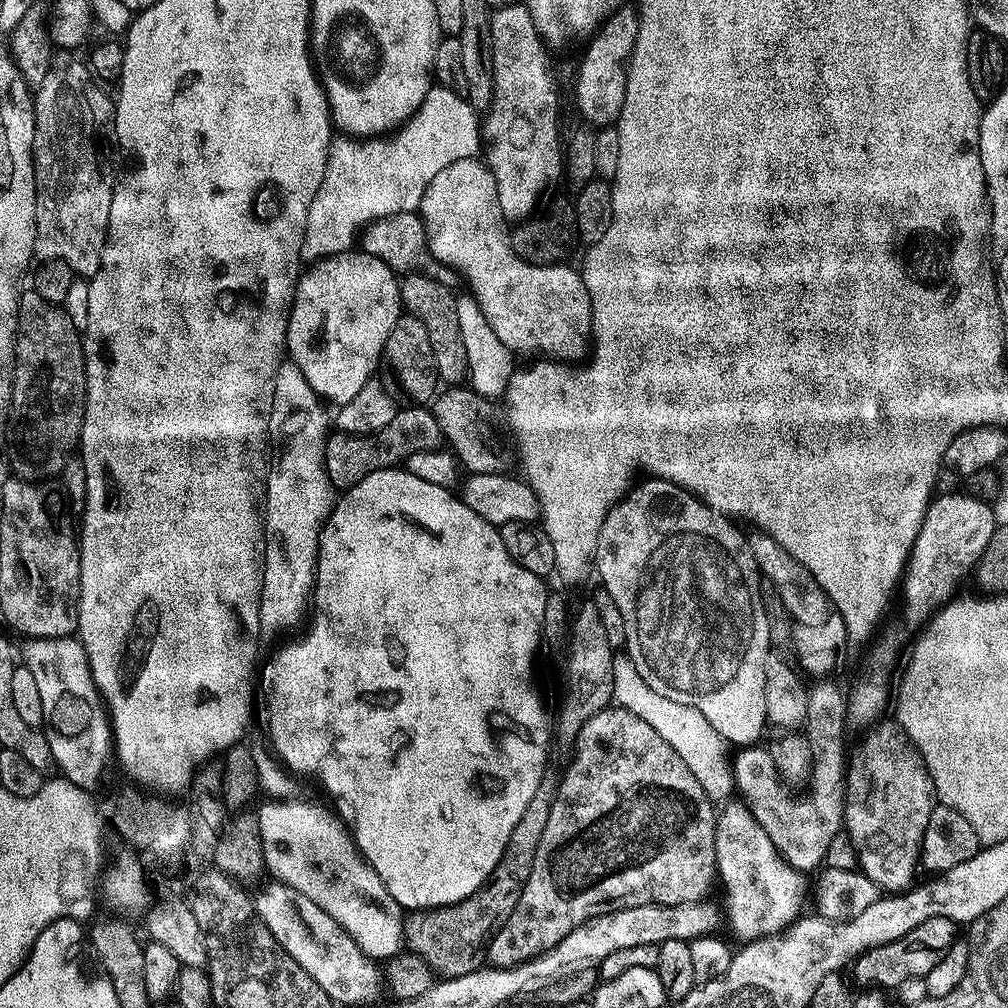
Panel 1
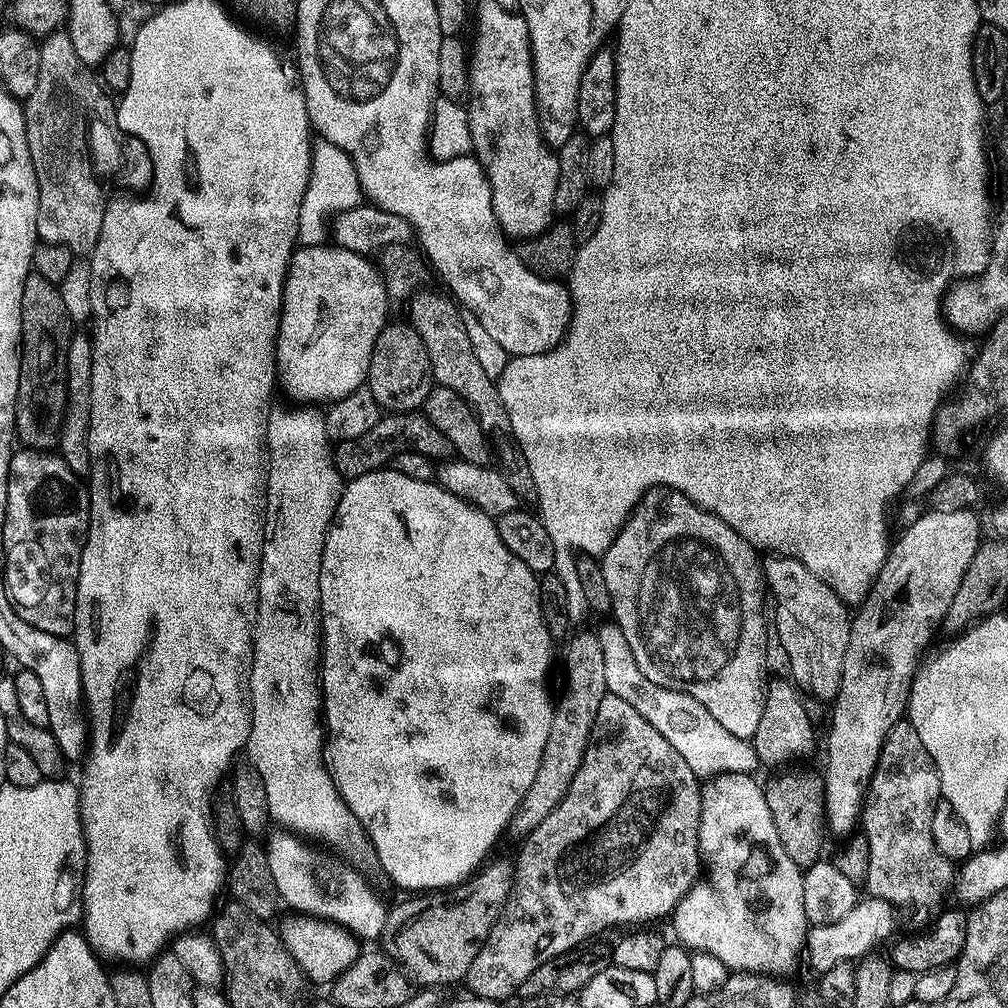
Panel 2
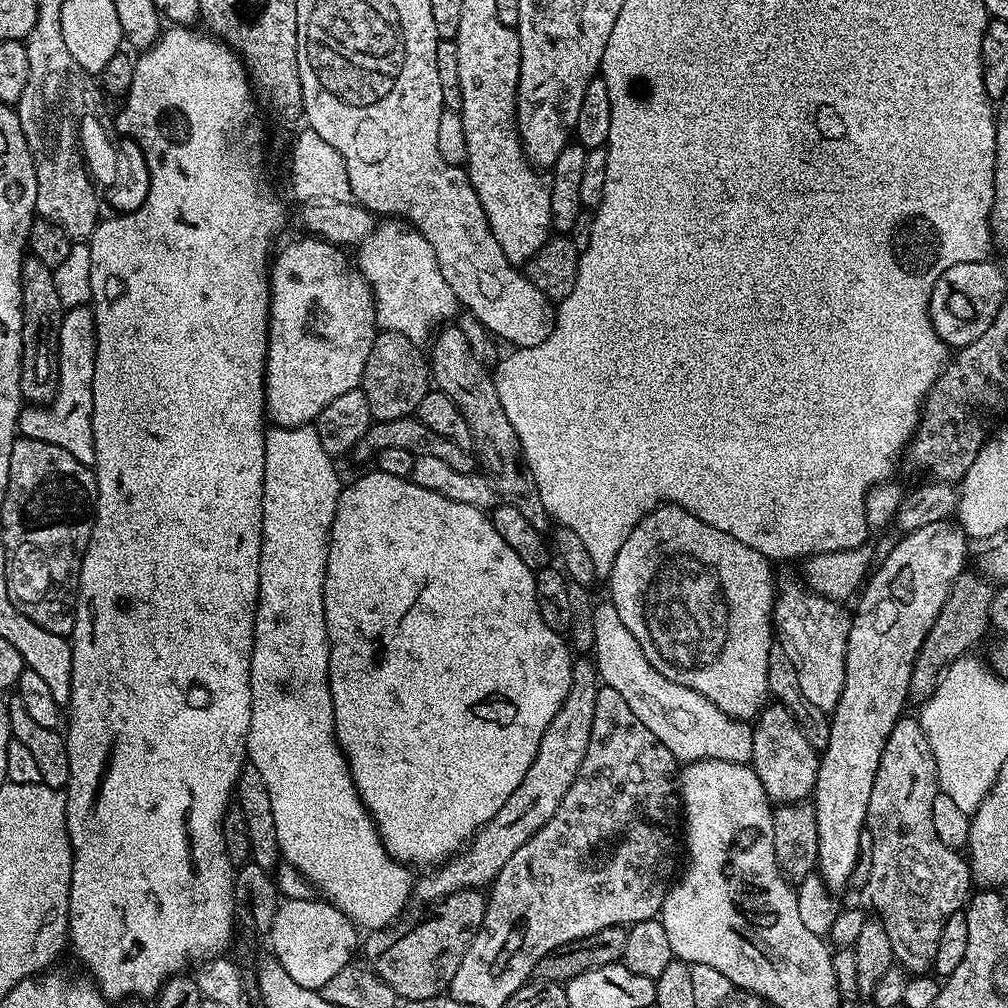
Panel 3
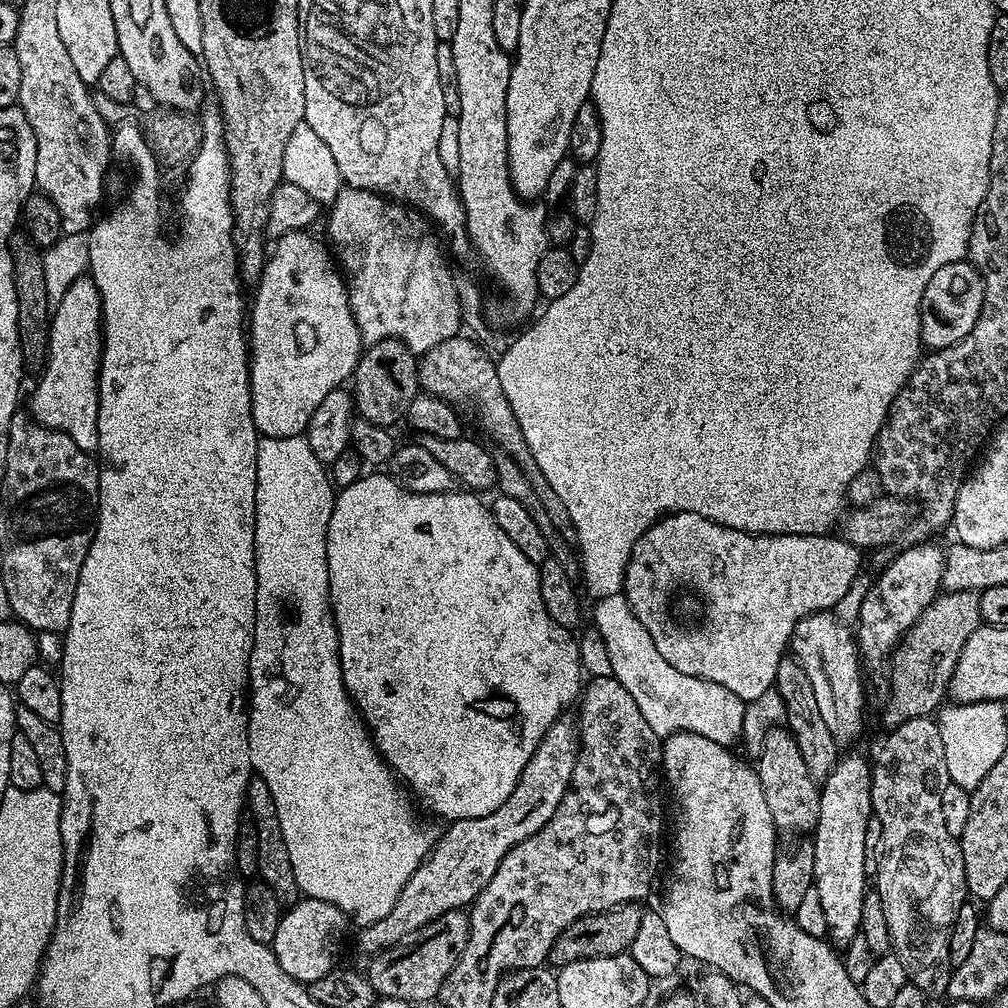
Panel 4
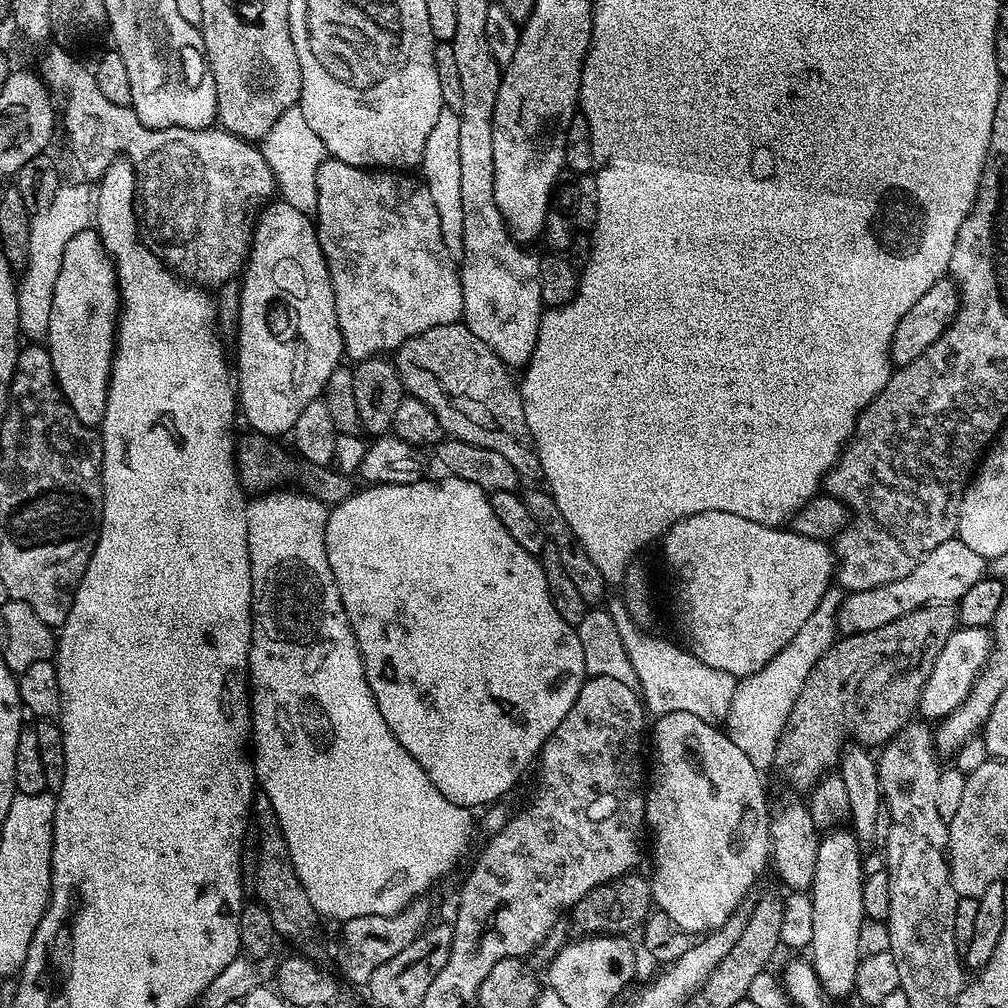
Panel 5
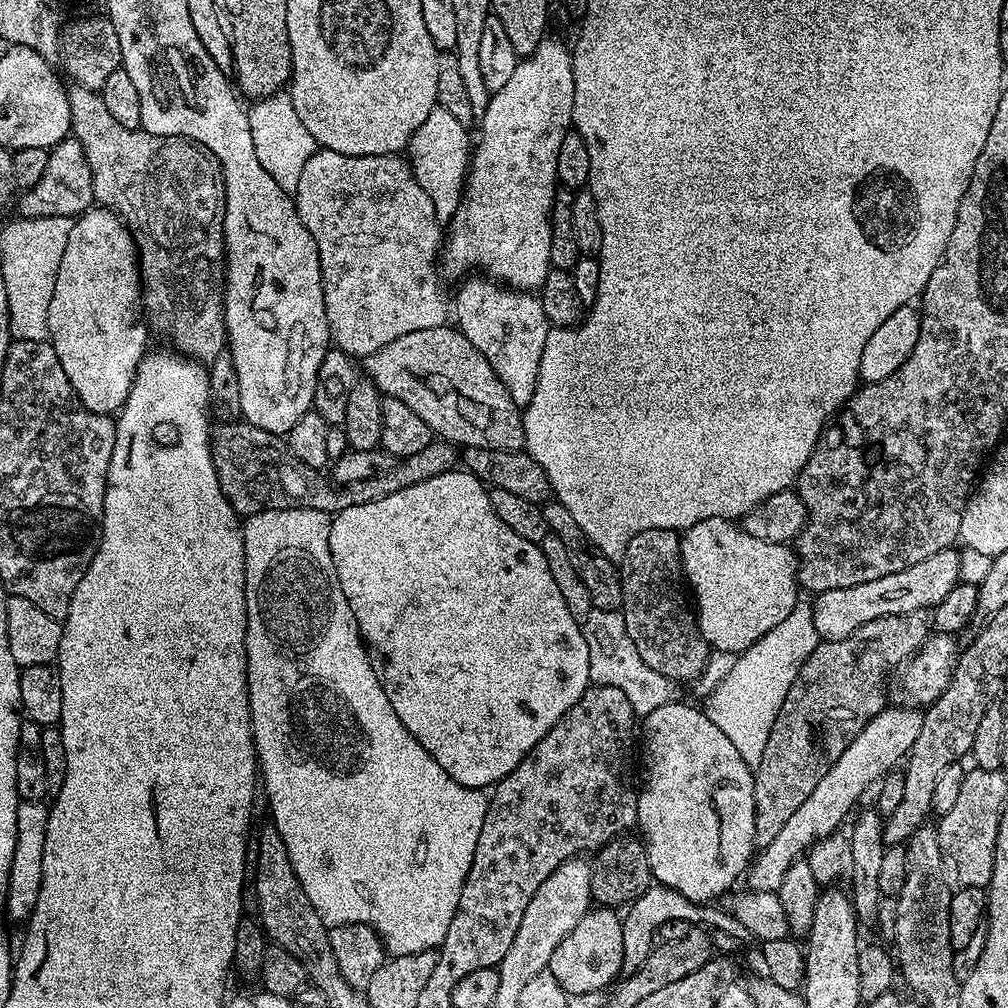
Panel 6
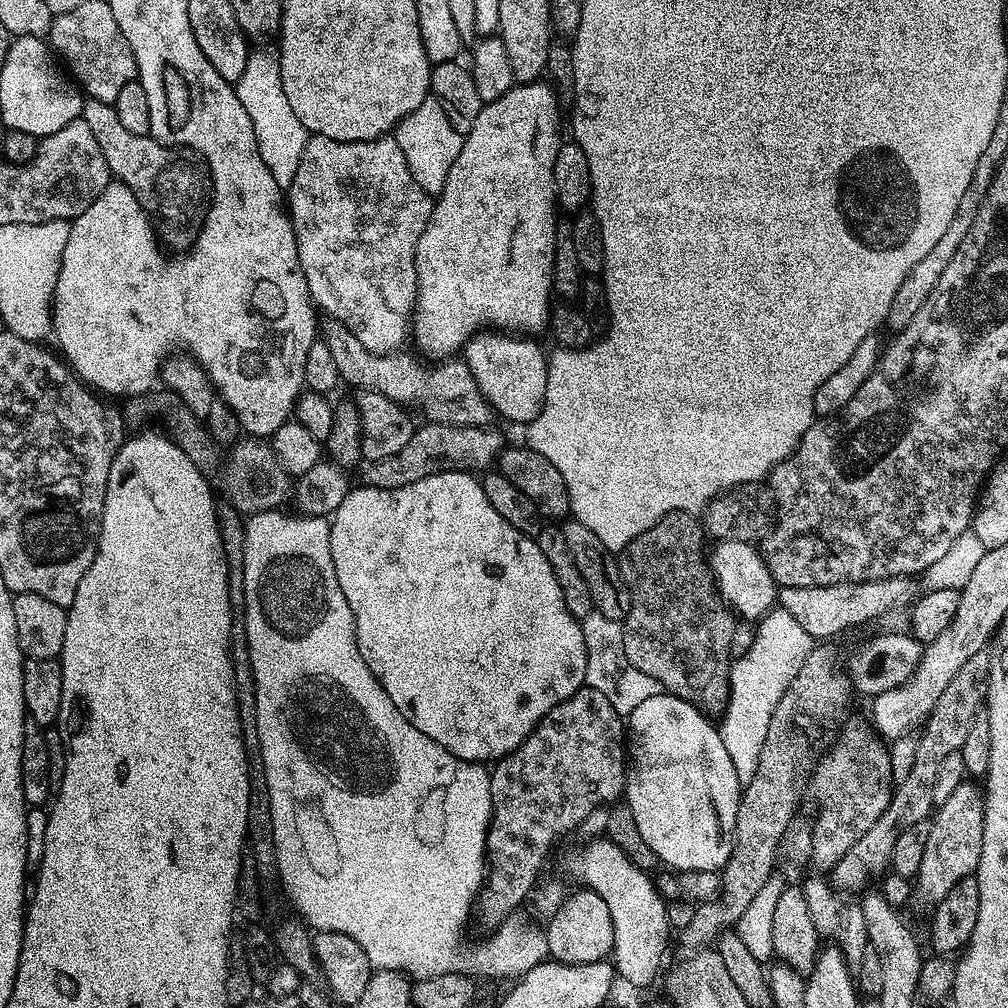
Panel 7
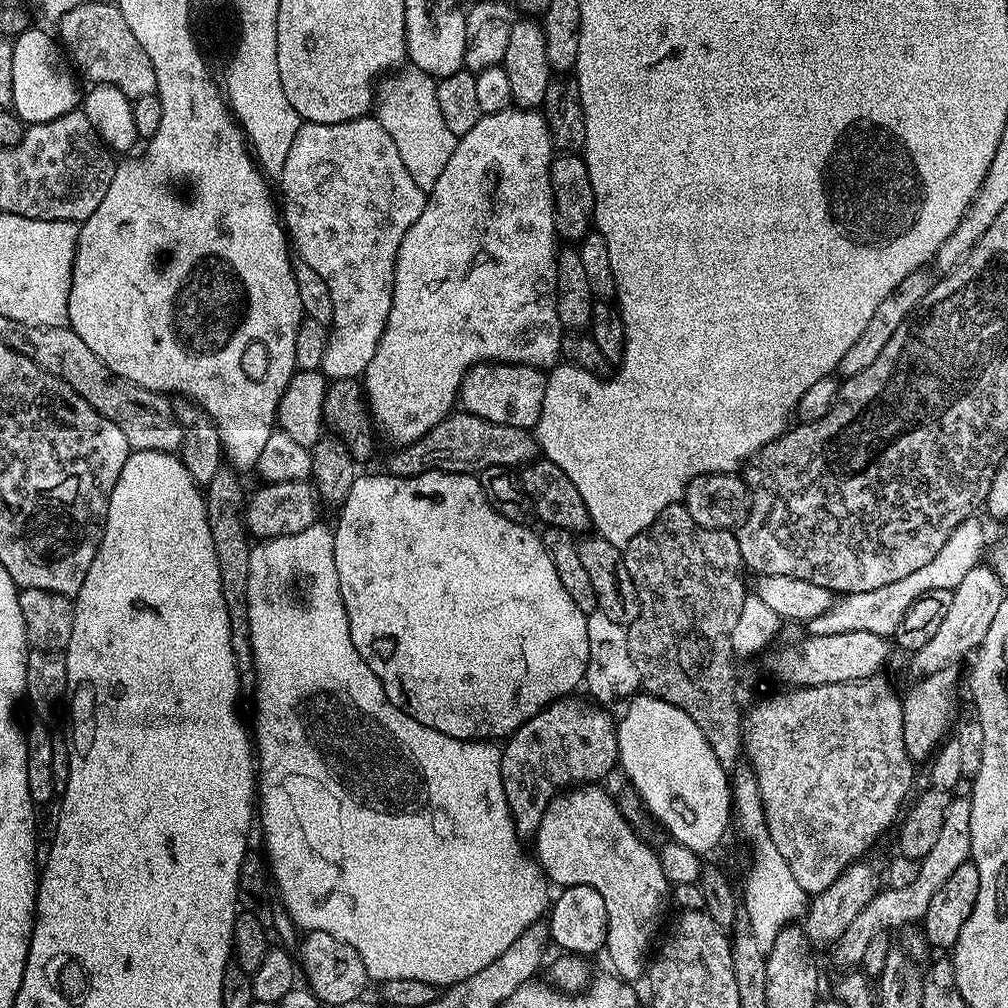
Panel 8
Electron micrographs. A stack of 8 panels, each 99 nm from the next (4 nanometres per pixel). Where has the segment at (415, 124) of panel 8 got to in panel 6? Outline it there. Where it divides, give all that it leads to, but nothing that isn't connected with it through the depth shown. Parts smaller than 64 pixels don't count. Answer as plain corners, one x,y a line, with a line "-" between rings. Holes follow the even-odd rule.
437,106
430,114
430,118
426,118
422,126
418,126
406,149
414,178
418,178
418,186
422,186
430,202
434,202
436,217
441,222
451,221
460,209
466,191
466,181
470,176
468,131
465,124
458,122
458,118
450,114
450,110

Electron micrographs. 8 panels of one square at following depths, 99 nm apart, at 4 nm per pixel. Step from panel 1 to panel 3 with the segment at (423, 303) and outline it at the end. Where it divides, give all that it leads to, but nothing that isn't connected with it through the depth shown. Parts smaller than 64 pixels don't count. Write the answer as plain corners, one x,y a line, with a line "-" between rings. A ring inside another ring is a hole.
458,326
441,327
435,333
431,344
431,379
439,391
444,392
456,403
462,418
466,418
466,426
470,426
472,443
478,453
479,463
480,460
484,463
483,471
495,486
497,497
505,504
518,506
518,511
535,528
547,529
550,517
542,502
542,494
534,482
534,474
529,470
528,463
524,461
525,448
521,446
514,426
510,426
510,418
506,418
506,410
502,410
496,381
490,375
489,369
487,372
480,365
481,357
473,352
466,334

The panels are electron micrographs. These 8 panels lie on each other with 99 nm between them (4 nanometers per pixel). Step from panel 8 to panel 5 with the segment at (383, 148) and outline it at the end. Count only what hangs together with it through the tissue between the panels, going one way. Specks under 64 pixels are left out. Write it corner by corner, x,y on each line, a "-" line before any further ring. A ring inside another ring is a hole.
331,158
325,159
323,163
320,164
318,170
318,182
316,183
316,189
318,190
318,198
316,199
316,211
314,213
314,223
316,225
316,237
320,240
320,245
322,246
322,254
326,258
328,263
328,273
330,274
330,282
332,283
332,289
334,290
334,306
336,307
336,313
338,314
338,326
340,327
340,333
344,339
344,350
347,359
352,359
352,362
359,362
362,360
371,360
373,358
379,357
381,354
391,353
393,350
400,347
401,344
405,344
410,338
415,336
420,336
426,330
430,330
434,326
446,326
447,324
457,323
461,319
464,307
462,306
462,290
460,289
460,278
458,275
457,265
452,264
452,256
450,253
450,245
444,241
444,235
442,234
442,226
438,222
438,214
441,209
434,206
434,198
430,198
427,187
419,179
411,180
411,175
408,174
397,174
392,170
369,170
367,168
355,168
350,166
346,162
341,160
333,160

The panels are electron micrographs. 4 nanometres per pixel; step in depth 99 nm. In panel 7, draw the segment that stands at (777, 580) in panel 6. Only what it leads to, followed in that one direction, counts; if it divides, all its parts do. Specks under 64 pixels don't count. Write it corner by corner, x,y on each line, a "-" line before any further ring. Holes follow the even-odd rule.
715,541
710,548
710,567
725,605
737,617
745,616
745,621
756,622
773,610
778,600
778,585
756,544

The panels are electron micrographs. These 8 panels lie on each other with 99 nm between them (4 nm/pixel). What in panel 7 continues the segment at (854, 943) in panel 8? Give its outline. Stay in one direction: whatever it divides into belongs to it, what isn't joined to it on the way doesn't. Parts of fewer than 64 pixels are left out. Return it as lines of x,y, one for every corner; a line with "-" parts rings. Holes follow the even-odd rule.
965,782
958,785
950,798
935,809
930,820
930,838
926,838
926,850
922,854
922,866
914,877
914,900
927,906
935,906
962,882
962,878
973,875
978,866
978,858
982,858
982,822
984,821
984,790
979,783

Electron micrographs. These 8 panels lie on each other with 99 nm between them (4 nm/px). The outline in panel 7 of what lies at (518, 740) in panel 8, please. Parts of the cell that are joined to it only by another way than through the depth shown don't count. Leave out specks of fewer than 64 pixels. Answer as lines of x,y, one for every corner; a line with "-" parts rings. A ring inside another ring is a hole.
588,687
577,688
574,695
563,700
558,706
554,706
554,710
550,710
550,714
546,714
540,719
540,724
525,738
522,742
522,746
518,746
508,756
504,756
500,760
495,761
490,775
492,778
490,782
490,794
492,795
492,822
488,825
486,879
478,897
478,916
480,912
481,922
489,924
489,929
495,930
500,924
504,923
509,916
517,911
516,907
518,907
524,899
527,901
529,897
533,895
534,889
541,879
540,871
543,870
544,863
547,862
548,855
552,852
552,847
554,847
567,832
575,833
592,810
595,808
612,806
624,796
624,786
626,783
625,717
620,716
618,710
614,710
614,706
610,704
610,699
606,698
604,694
600,694
598,690

